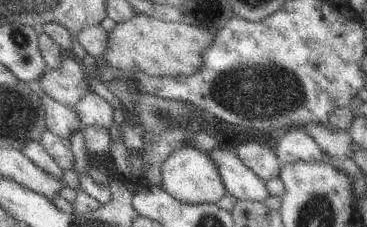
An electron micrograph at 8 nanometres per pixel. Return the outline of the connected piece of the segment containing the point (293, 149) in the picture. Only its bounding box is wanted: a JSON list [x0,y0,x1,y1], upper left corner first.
[275,129,337,168]

